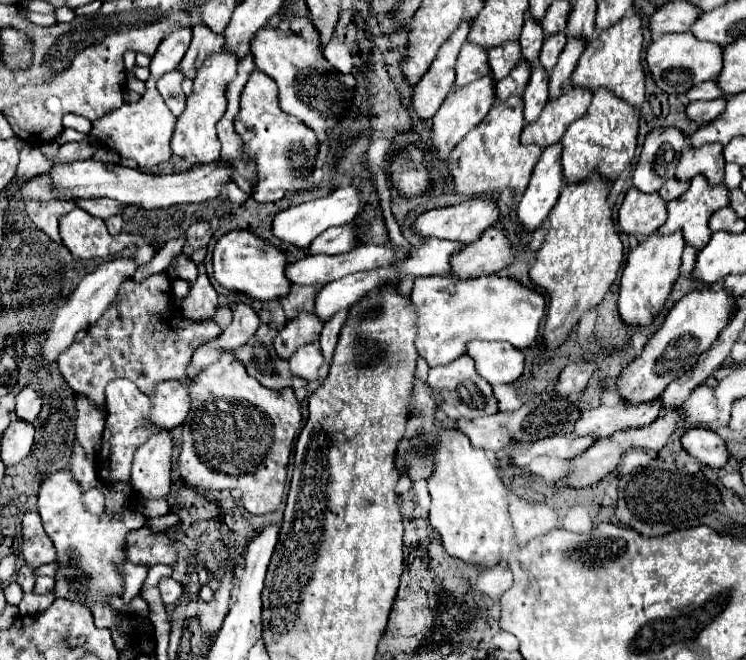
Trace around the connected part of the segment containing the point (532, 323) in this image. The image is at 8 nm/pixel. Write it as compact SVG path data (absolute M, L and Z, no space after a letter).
M481 275L469 281L453 277L419 277L415 279L411 301L419 311L415 347L429 367L449 365L453 359L465 353L465 343L473 339L507 341L517 349L525 349L535 343L537 327L545 313L545 299L523 287L509 277Z

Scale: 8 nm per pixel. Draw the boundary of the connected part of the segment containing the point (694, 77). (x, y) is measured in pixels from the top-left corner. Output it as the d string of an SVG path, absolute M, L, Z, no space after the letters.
M691 31L687 33L669 33L663 37L653 39L653 43L647 47L645 61L647 67L657 83L657 87L671 95L685 95L693 83L701 83L705 79L715 79L721 71L721 47L715 43L705 43L695 39Z

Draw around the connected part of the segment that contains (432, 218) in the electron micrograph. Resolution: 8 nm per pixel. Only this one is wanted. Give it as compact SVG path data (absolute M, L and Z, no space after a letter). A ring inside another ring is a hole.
M471 197L471 199L465 199L459 205L453 205L453 207L441 207L441 209L425 211L423 215L419 215L413 221L411 231L421 235L421 237L425 237L425 239L437 237L437 239L447 239L447 241L471 243L473 239L477 239L477 235L481 235L481 231L489 229L497 219L499 219L499 209L491 199Z

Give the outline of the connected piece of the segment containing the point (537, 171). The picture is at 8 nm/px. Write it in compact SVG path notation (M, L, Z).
M555 143L543 149L543 155L535 165L531 181L517 207L517 221L527 233L537 231L547 219L549 211L559 199L561 187L561 143Z

